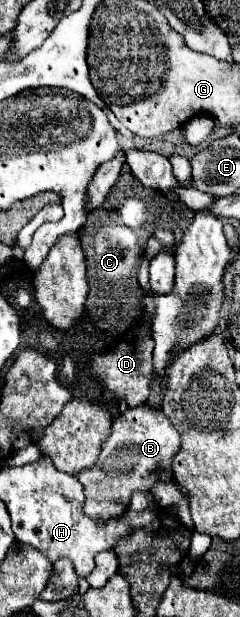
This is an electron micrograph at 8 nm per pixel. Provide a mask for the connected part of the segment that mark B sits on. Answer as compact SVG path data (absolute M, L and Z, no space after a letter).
M149 405L127 409L113 421L111 433L103 443L97 463L75 475L85 491L83 513L87 513L87 517L93 521L107 523L111 517L119 517L129 507L133 491L149 491L157 481L173 481L171 461L179 447L179 433L159 409Z

